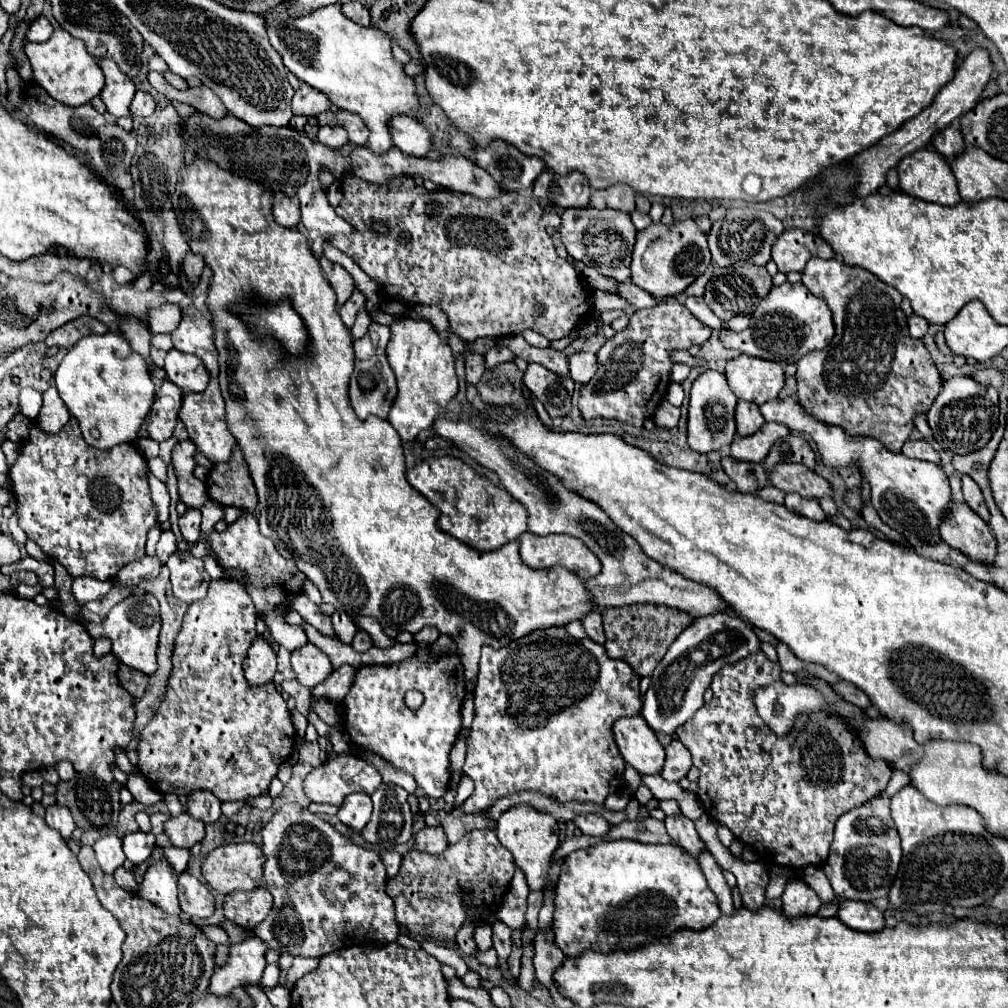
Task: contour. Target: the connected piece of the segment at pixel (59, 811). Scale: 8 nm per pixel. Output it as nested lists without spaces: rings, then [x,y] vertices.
[[[51,805],[47,807],[47,813],[45,813],[45,823],[59,831],[63,839],[69,839],[69,835],[73,833],[75,829],[75,823],[73,823],[73,817],[69,813],[67,807],[61,807],[61,805]]]

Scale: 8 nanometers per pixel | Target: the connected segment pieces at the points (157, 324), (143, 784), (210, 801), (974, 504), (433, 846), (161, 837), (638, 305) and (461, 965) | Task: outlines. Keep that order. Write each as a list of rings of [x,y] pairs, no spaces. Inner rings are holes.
[[[165,303],[151,311],[151,331],[171,333],[181,321],[181,307],[177,303]]]
[[[139,771],[127,773],[127,789],[133,793],[135,801],[143,805],[153,805],[161,801],[161,793]]]
[[[195,791],[187,797],[187,813],[205,825],[221,819],[221,801],[209,791]]]
[[[961,477],[963,481],[963,497],[965,497],[965,503],[983,519],[983,521],[989,521],[989,509],[983,501],[983,495],[981,495],[981,489],[975,485],[975,481],[971,481],[971,477]]]
[[[423,827],[415,837],[417,837],[417,845],[415,845],[417,851],[439,855],[449,847],[443,827]]]
[[[161,833],[156,836],[156,845],[163,847],[165,856],[174,867],[177,874],[180,874],[186,870],[187,863],[190,858],[189,850],[179,849],[173,846],[165,833]]]
[[[629,280],[619,285],[617,294],[629,303],[633,303],[633,306],[638,310],[651,308],[651,305],[657,303],[655,297],[649,297],[649,293],[645,293],[643,289],[639,289],[636,285],[631,285],[631,281]],[[643,297],[645,297],[645,299],[643,299]]]
[[[430,940],[422,942],[421,948],[439,962],[452,966],[456,971],[456,976],[462,977],[466,974],[468,966],[455,949],[437,945],[436,942]]]

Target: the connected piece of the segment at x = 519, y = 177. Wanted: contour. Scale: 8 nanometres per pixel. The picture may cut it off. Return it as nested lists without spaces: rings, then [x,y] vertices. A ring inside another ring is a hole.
[[[491,141],[485,149],[475,149],[477,165],[483,167],[505,191],[523,191],[545,169],[539,157],[525,157],[513,145],[503,141]]]

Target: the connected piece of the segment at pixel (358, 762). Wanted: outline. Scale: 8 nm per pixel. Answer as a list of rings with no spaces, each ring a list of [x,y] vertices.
[[[347,753],[337,755],[333,761],[323,763],[321,767],[313,769],[303,783],[305,793],[313,803],[329,803],[335,807],[339,807],[349,793],[361,791],[361,793],[371,795],[371,793],[375,793],[375,789],[379,789],[379,785],[381,785],[379,771],[375,767],[371,767],[367,761],[363,761],[355,755],[347,755]]]

